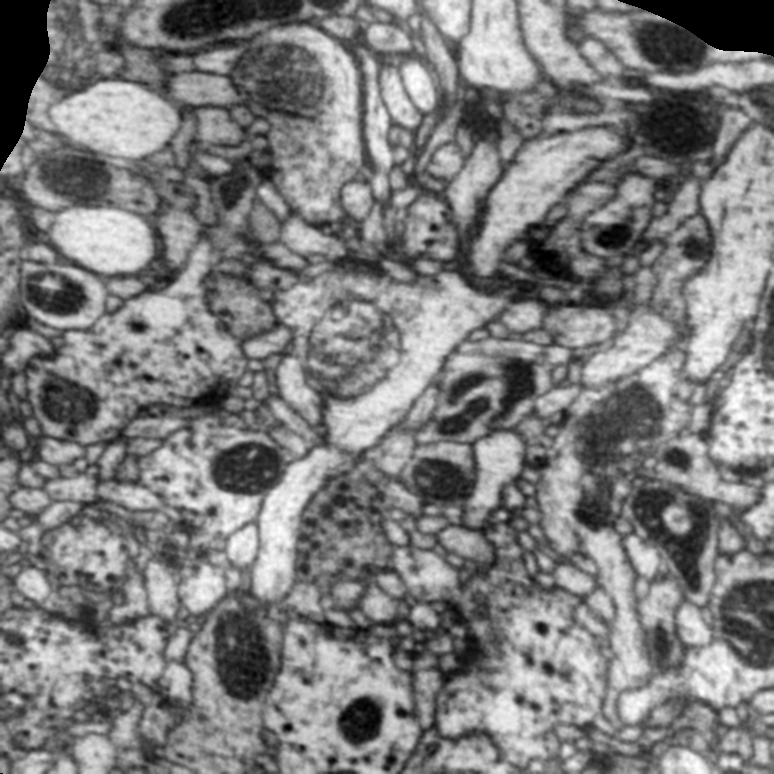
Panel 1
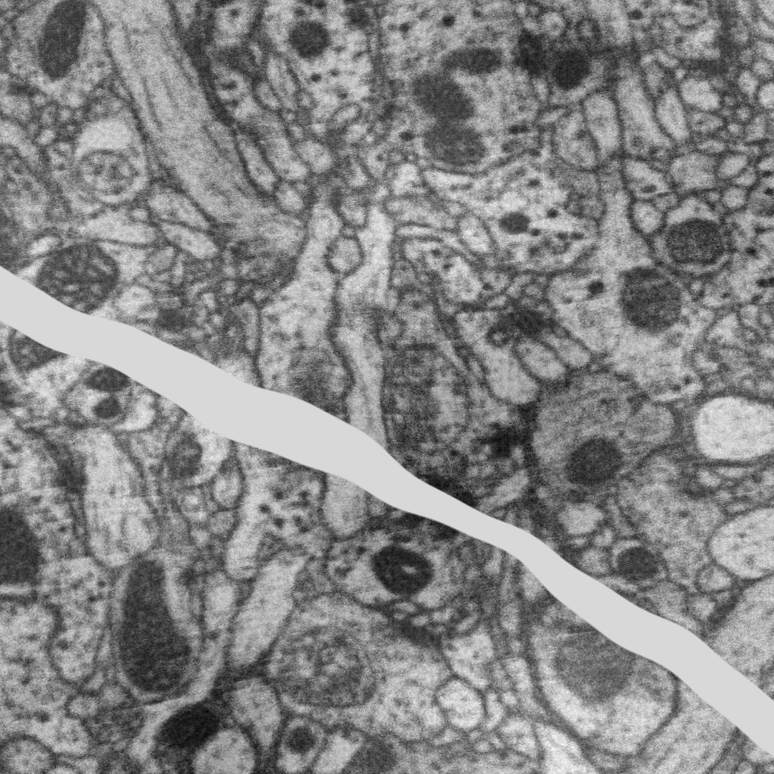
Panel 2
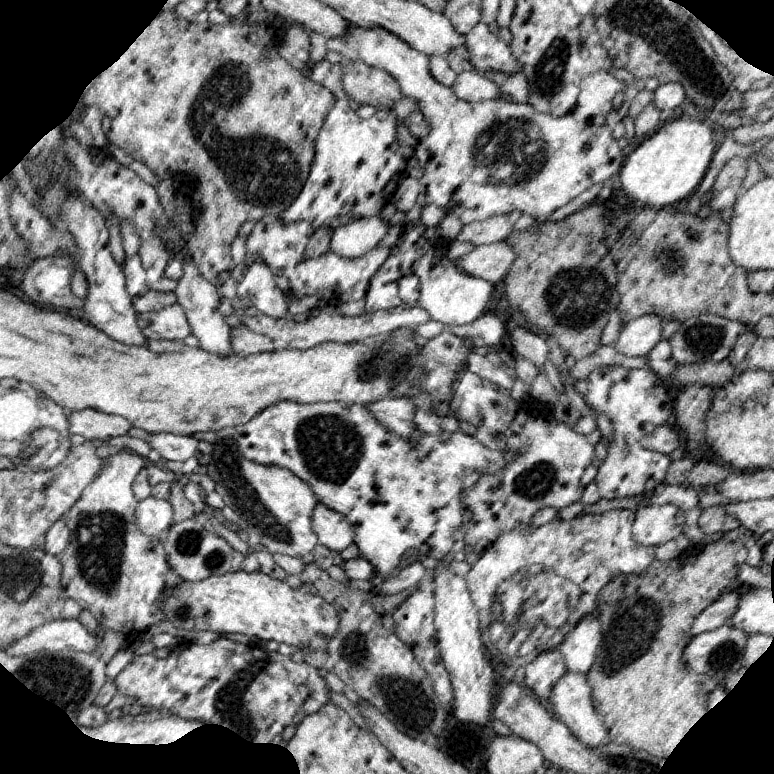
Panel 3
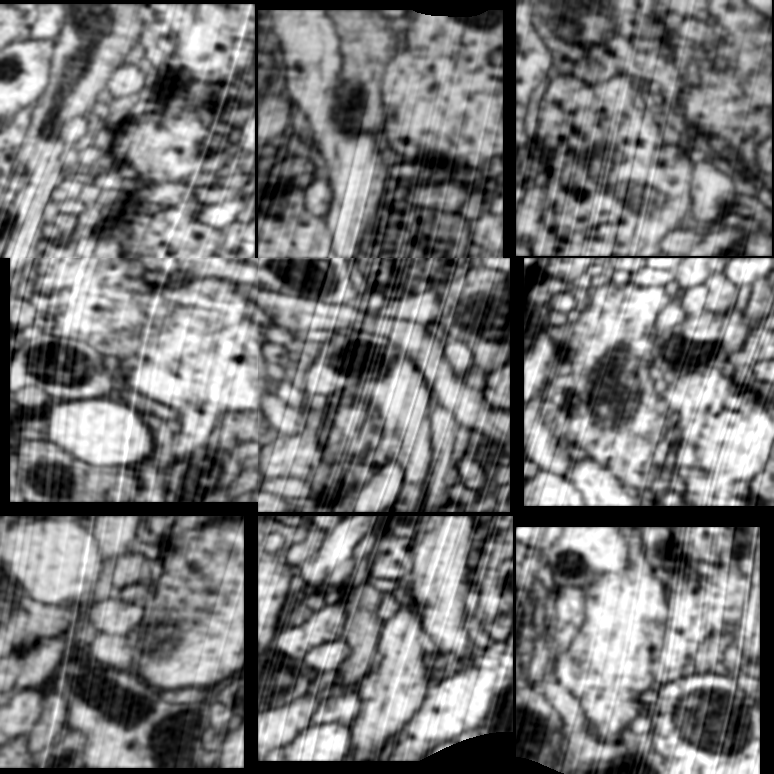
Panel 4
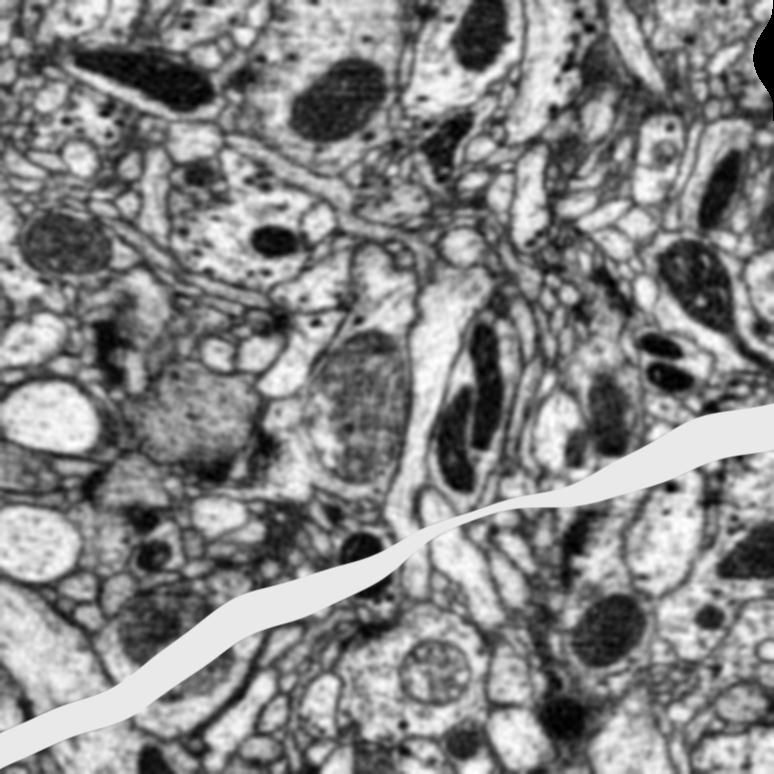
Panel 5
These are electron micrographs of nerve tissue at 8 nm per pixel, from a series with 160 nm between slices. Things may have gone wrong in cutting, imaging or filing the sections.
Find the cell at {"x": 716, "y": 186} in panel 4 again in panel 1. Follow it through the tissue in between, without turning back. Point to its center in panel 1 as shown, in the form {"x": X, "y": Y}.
{"x": 612, "y": 426}

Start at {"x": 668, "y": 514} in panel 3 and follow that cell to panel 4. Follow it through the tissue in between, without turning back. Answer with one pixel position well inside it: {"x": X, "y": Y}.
{"x": 330, "y": 656}

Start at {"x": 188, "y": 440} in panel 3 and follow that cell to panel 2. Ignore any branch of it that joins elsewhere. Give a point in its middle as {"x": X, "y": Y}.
{"x": 202, "y": 246}

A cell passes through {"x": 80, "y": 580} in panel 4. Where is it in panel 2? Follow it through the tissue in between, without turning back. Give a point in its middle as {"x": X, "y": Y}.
{"x": 752, "y": 545}

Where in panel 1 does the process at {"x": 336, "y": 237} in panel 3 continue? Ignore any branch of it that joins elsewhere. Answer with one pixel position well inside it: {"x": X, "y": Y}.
{"x": 242, "y": 547}

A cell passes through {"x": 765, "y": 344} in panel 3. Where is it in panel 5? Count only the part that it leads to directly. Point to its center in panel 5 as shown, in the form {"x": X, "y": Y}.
{"x": 114, "y": 591}

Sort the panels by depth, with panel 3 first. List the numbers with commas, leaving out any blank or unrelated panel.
3, 2, 5, 1, 4

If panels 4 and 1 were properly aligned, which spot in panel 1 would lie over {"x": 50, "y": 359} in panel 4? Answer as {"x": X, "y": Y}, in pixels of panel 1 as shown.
{"x": 62, "y": 299}

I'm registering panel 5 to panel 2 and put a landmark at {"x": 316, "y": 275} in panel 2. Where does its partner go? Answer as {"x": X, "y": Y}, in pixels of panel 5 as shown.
{"x": 483, "y": 249}

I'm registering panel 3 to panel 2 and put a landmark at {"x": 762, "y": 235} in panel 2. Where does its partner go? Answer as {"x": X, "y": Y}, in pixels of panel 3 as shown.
{"x": 546, "y": 26}

